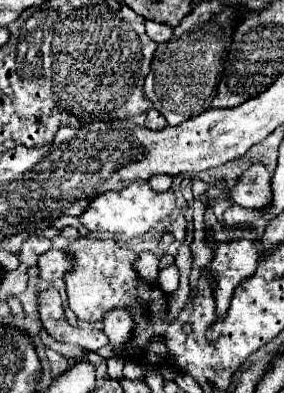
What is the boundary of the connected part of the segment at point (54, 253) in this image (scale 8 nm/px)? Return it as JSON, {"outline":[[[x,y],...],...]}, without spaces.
{"outline":[[[52,248],[38,258],[40,278],[44,280],[60,280],[66,272],[74,268],[74,258],[66,248]]]}

